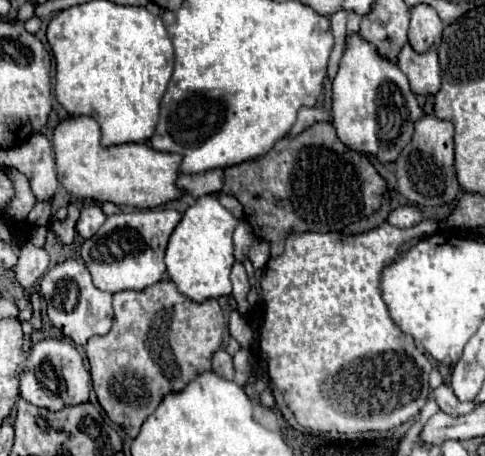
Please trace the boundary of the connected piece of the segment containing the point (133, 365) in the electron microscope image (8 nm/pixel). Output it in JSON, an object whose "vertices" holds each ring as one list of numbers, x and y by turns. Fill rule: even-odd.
{"vertices":[[170,280,156,282,144,290,124,290,114,294,114,326,106,336,94,336,86,344,86,356,90,362,90,374,94,392,108,418,124,428,130,438,136,438,144,420,160,406,170,392,182,392,196,376,212,370,212,356,220,350,226,332,226,320,218,306,218,300,194,304,184,298],[118,352,128,356,126,366,120,370,120,396,118,396]]}

